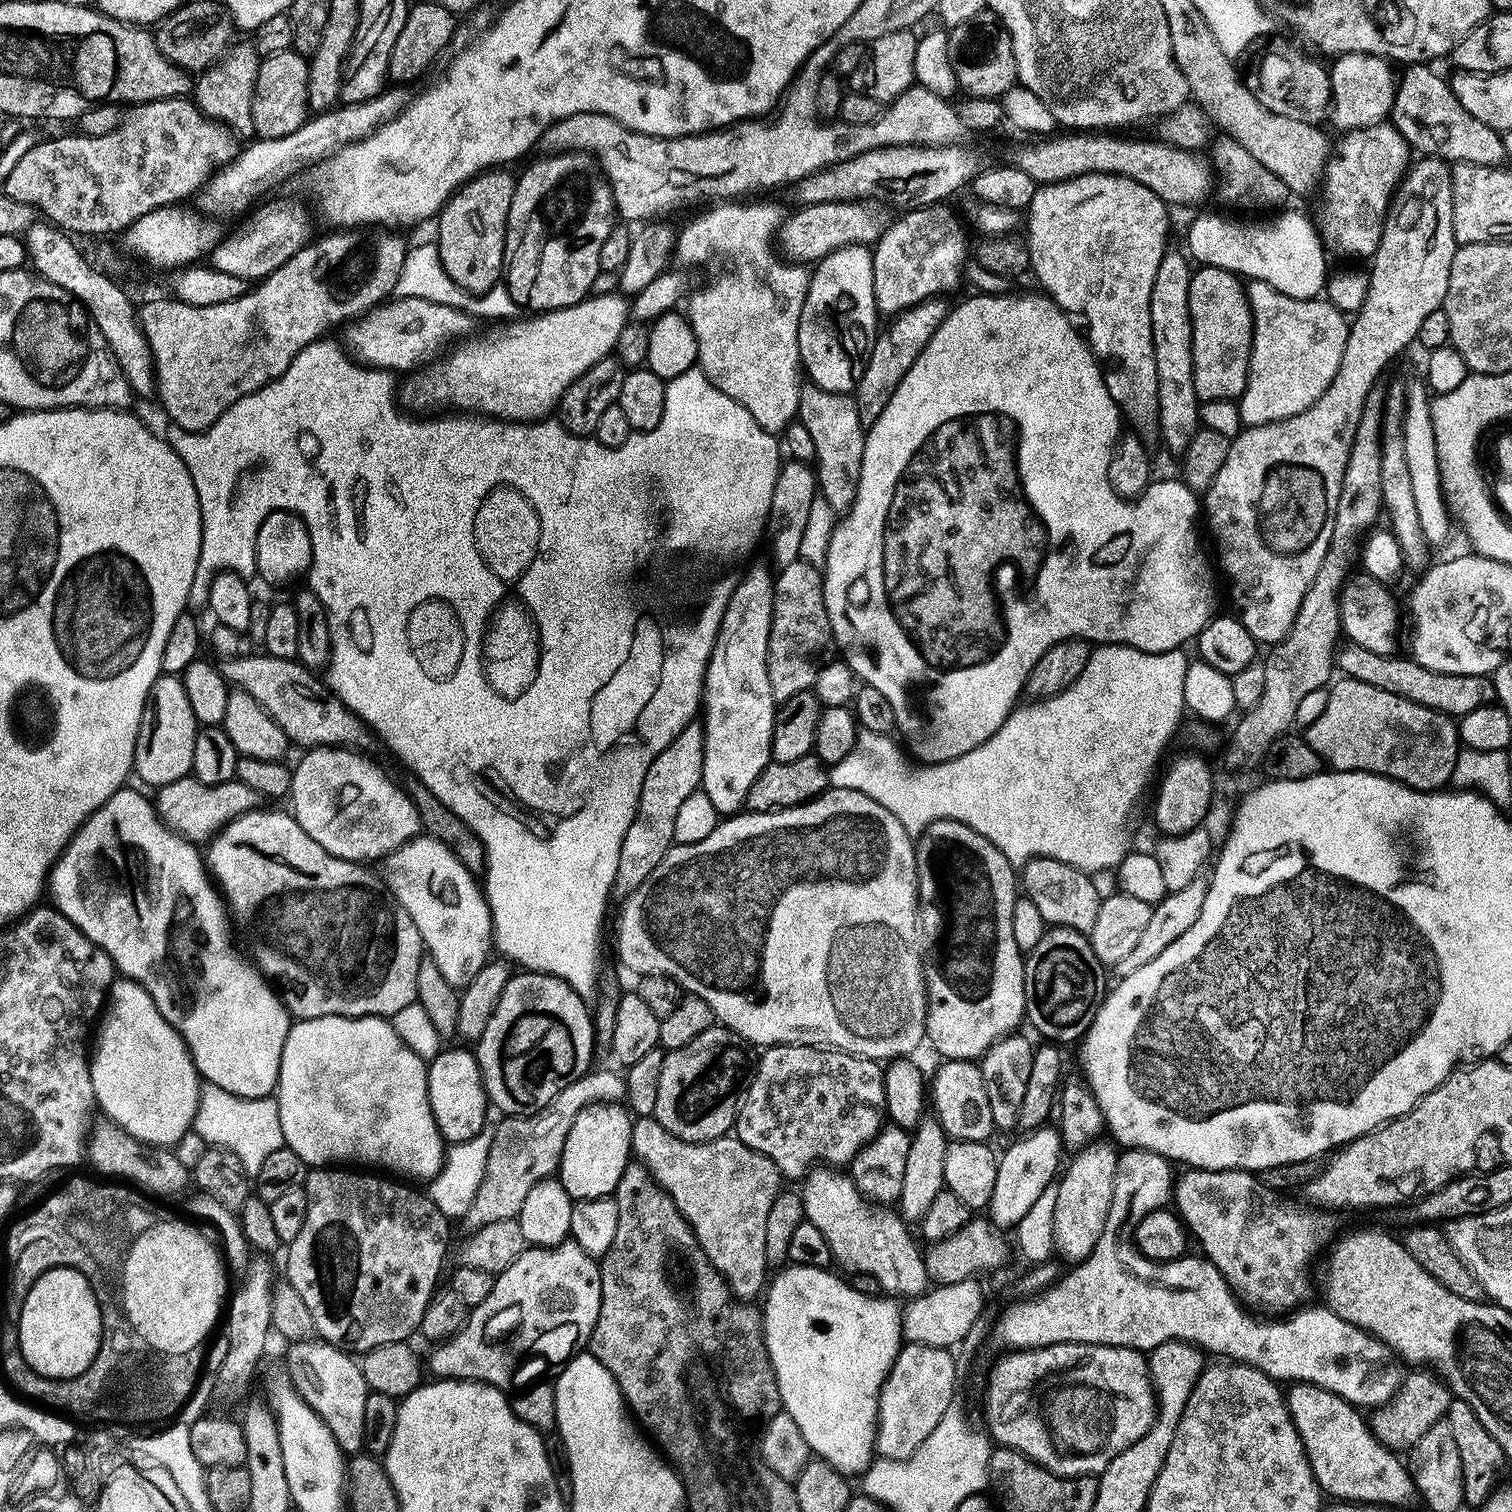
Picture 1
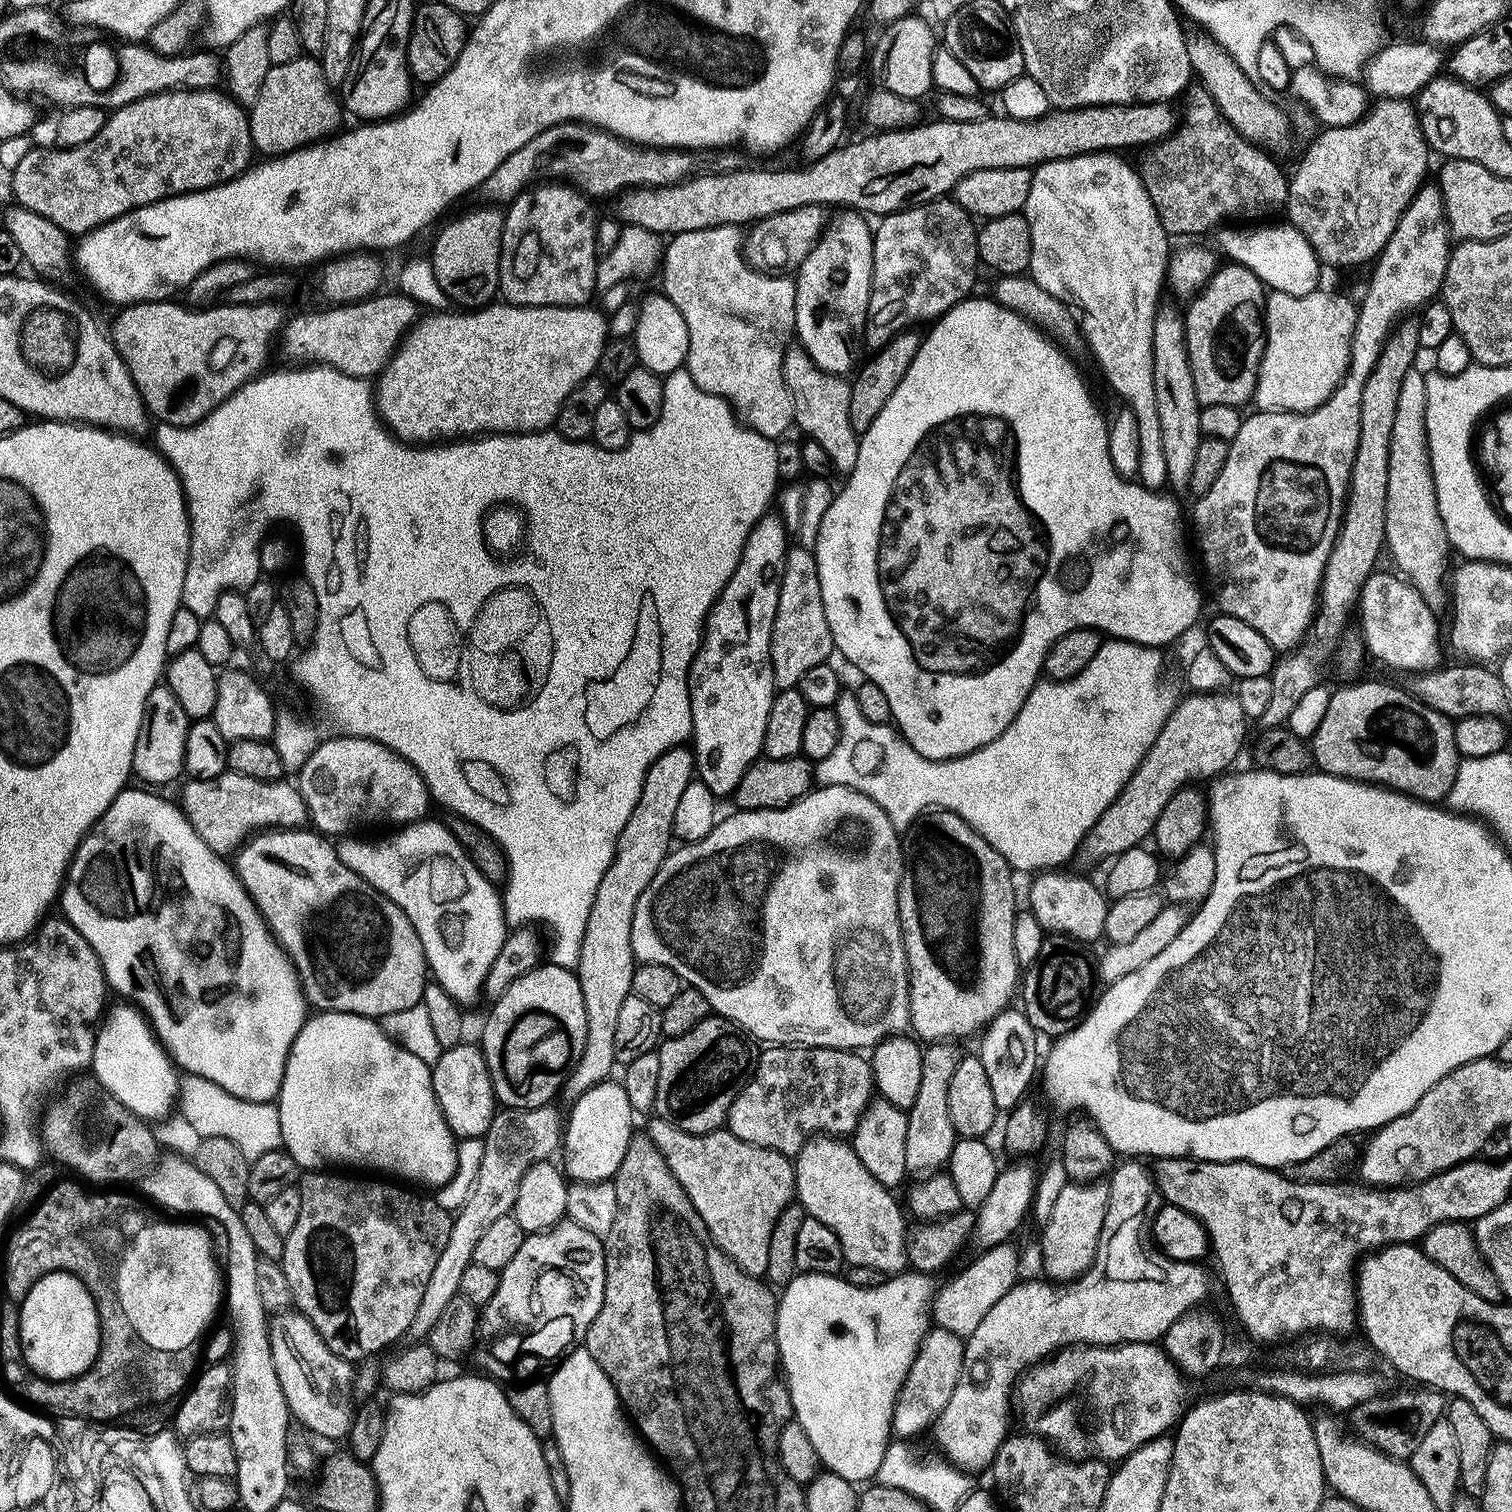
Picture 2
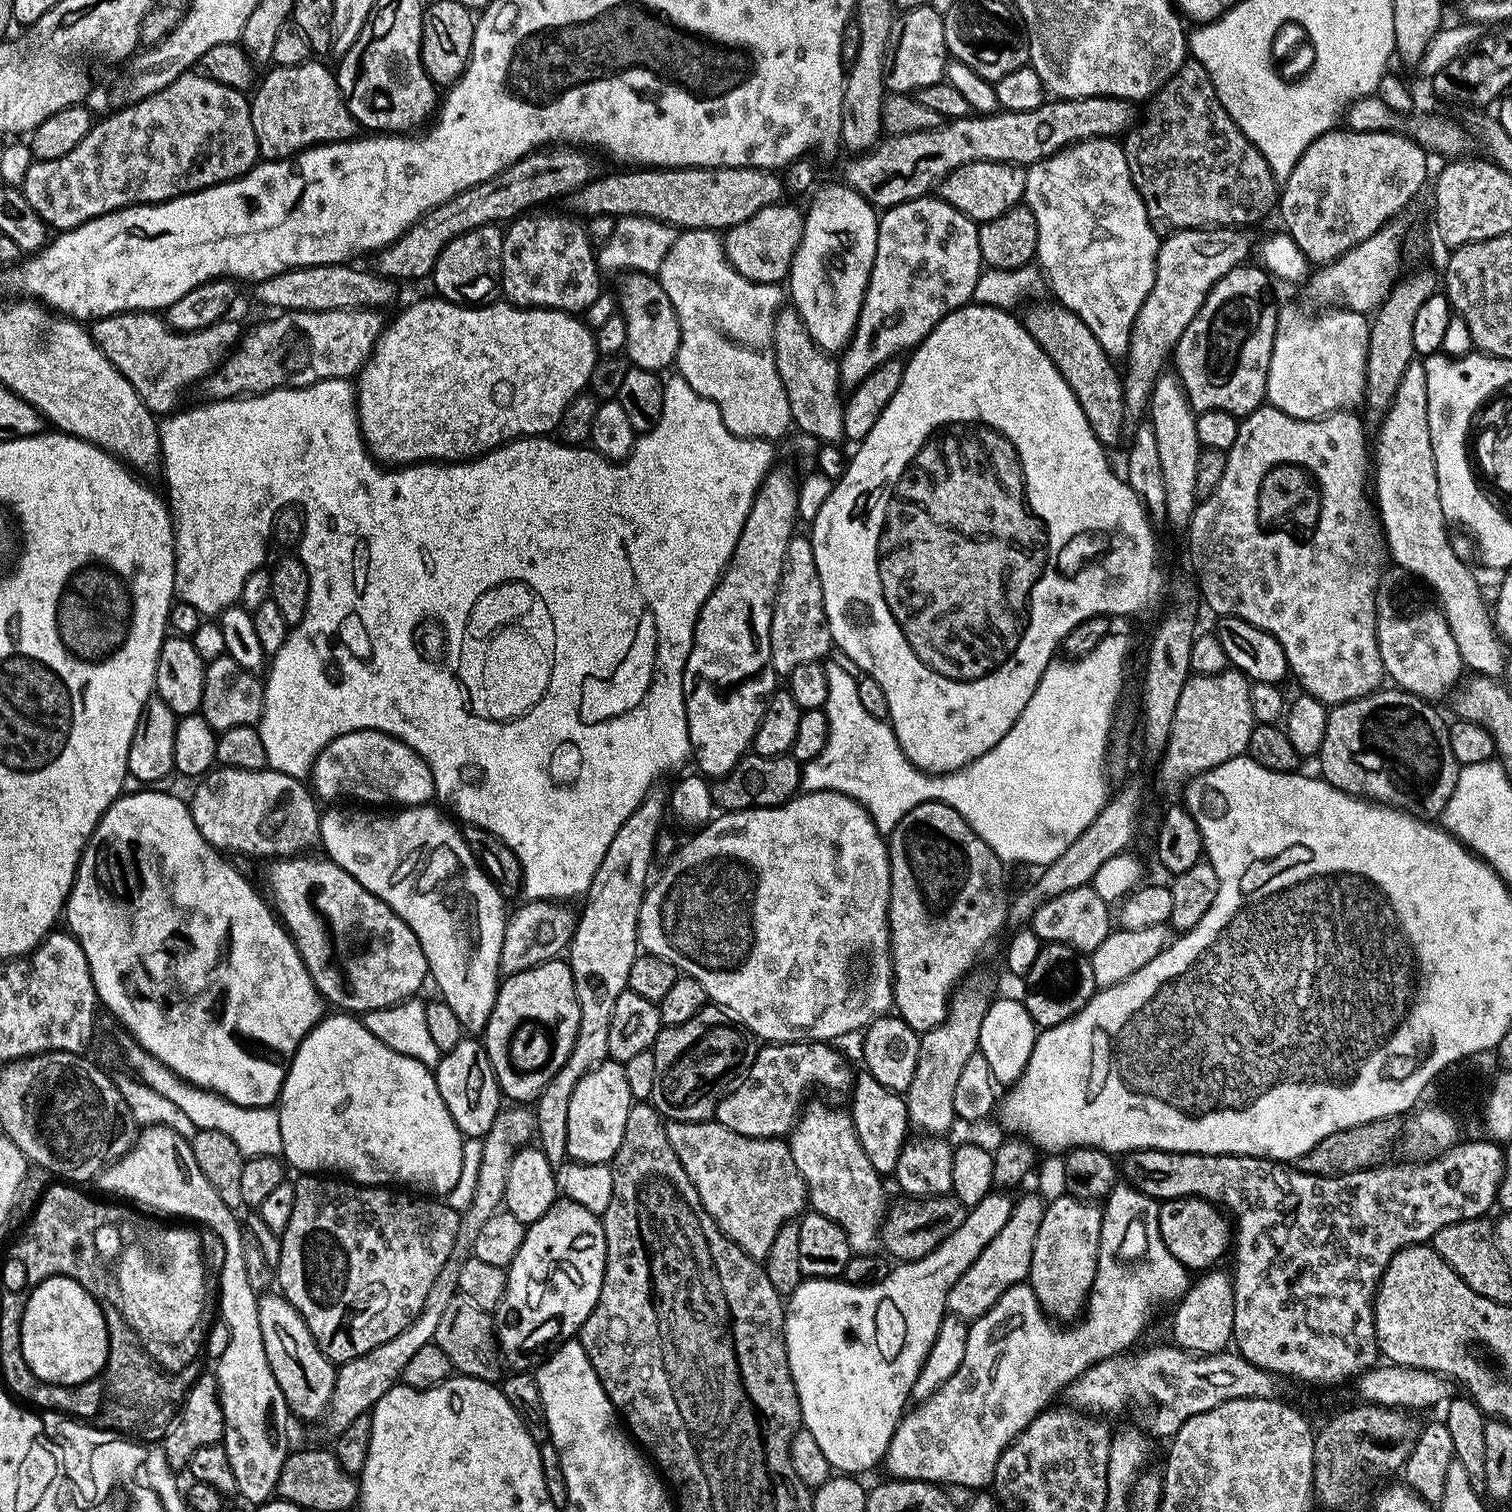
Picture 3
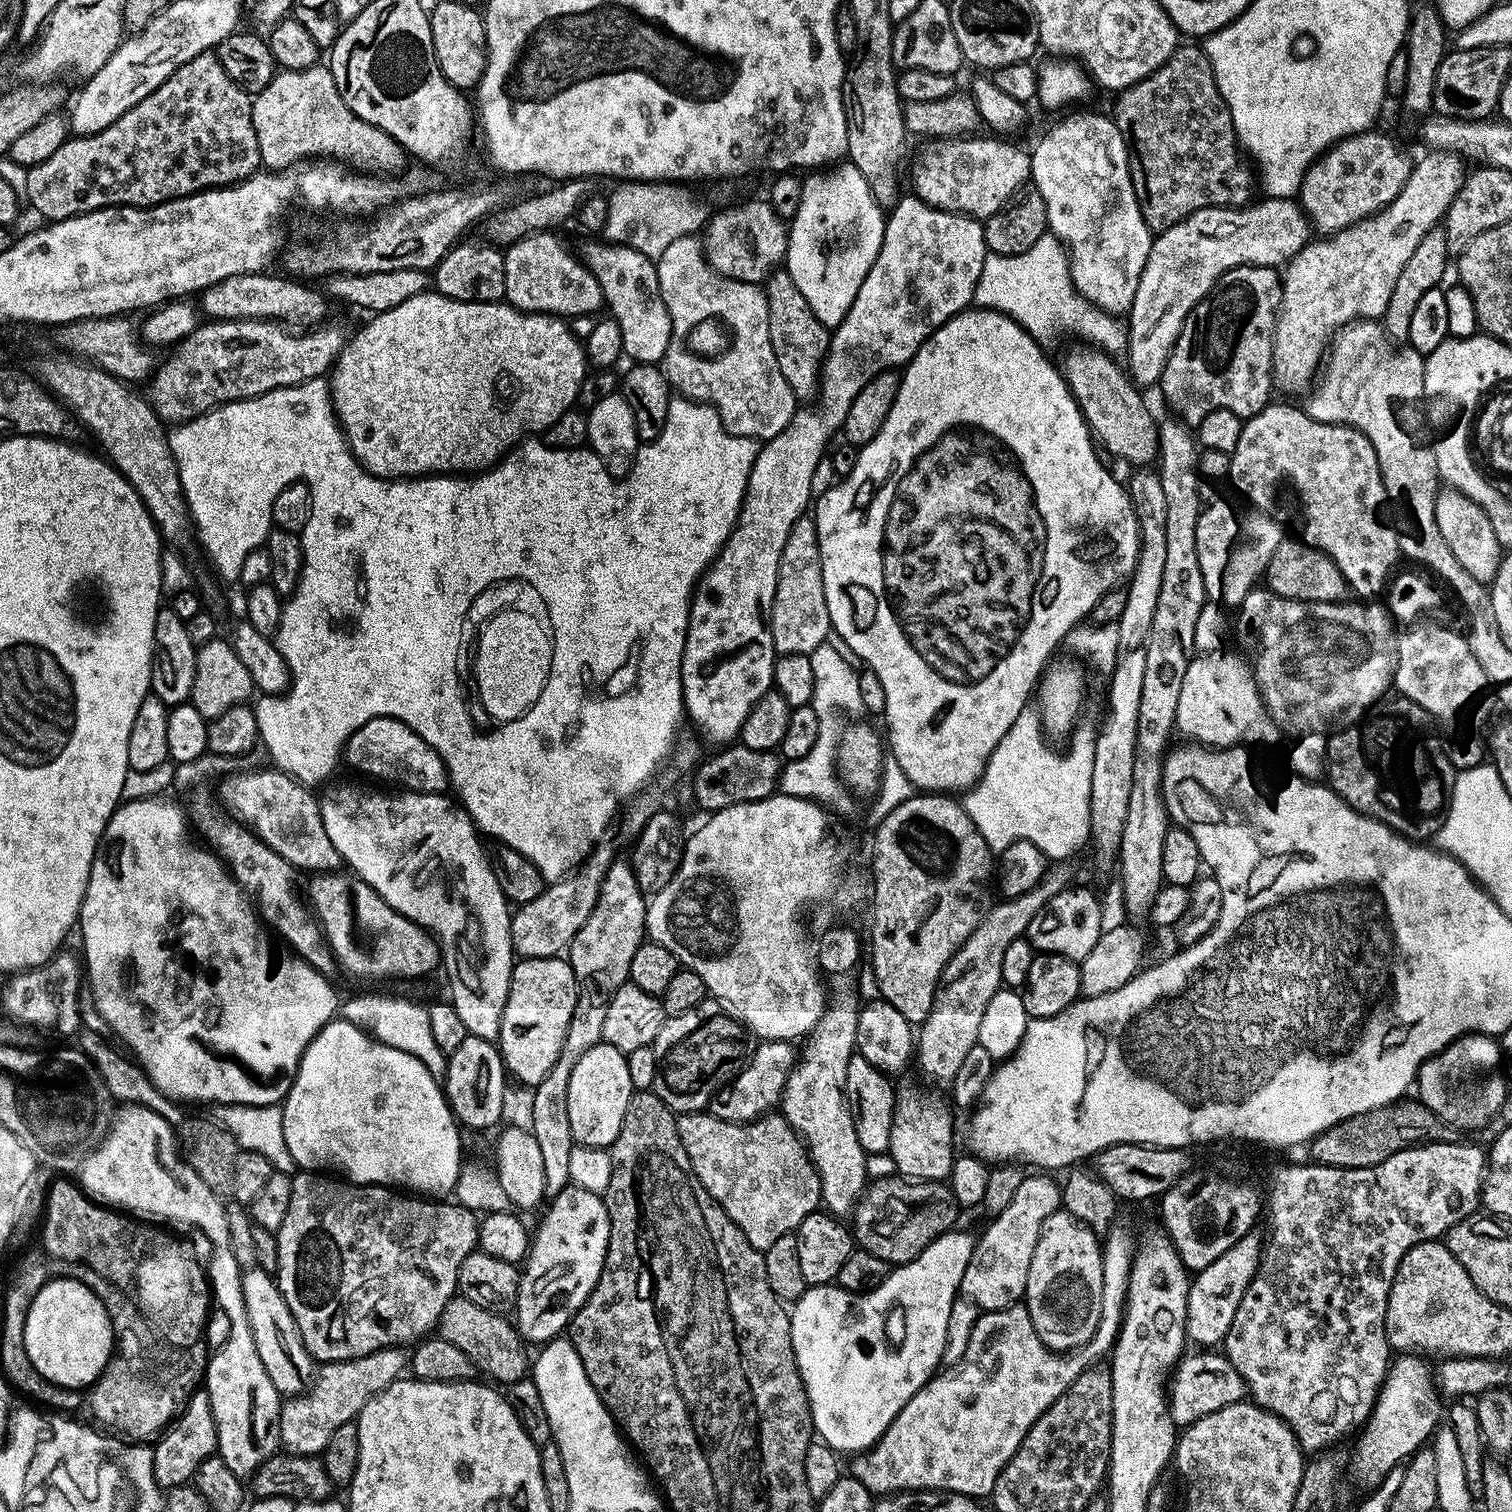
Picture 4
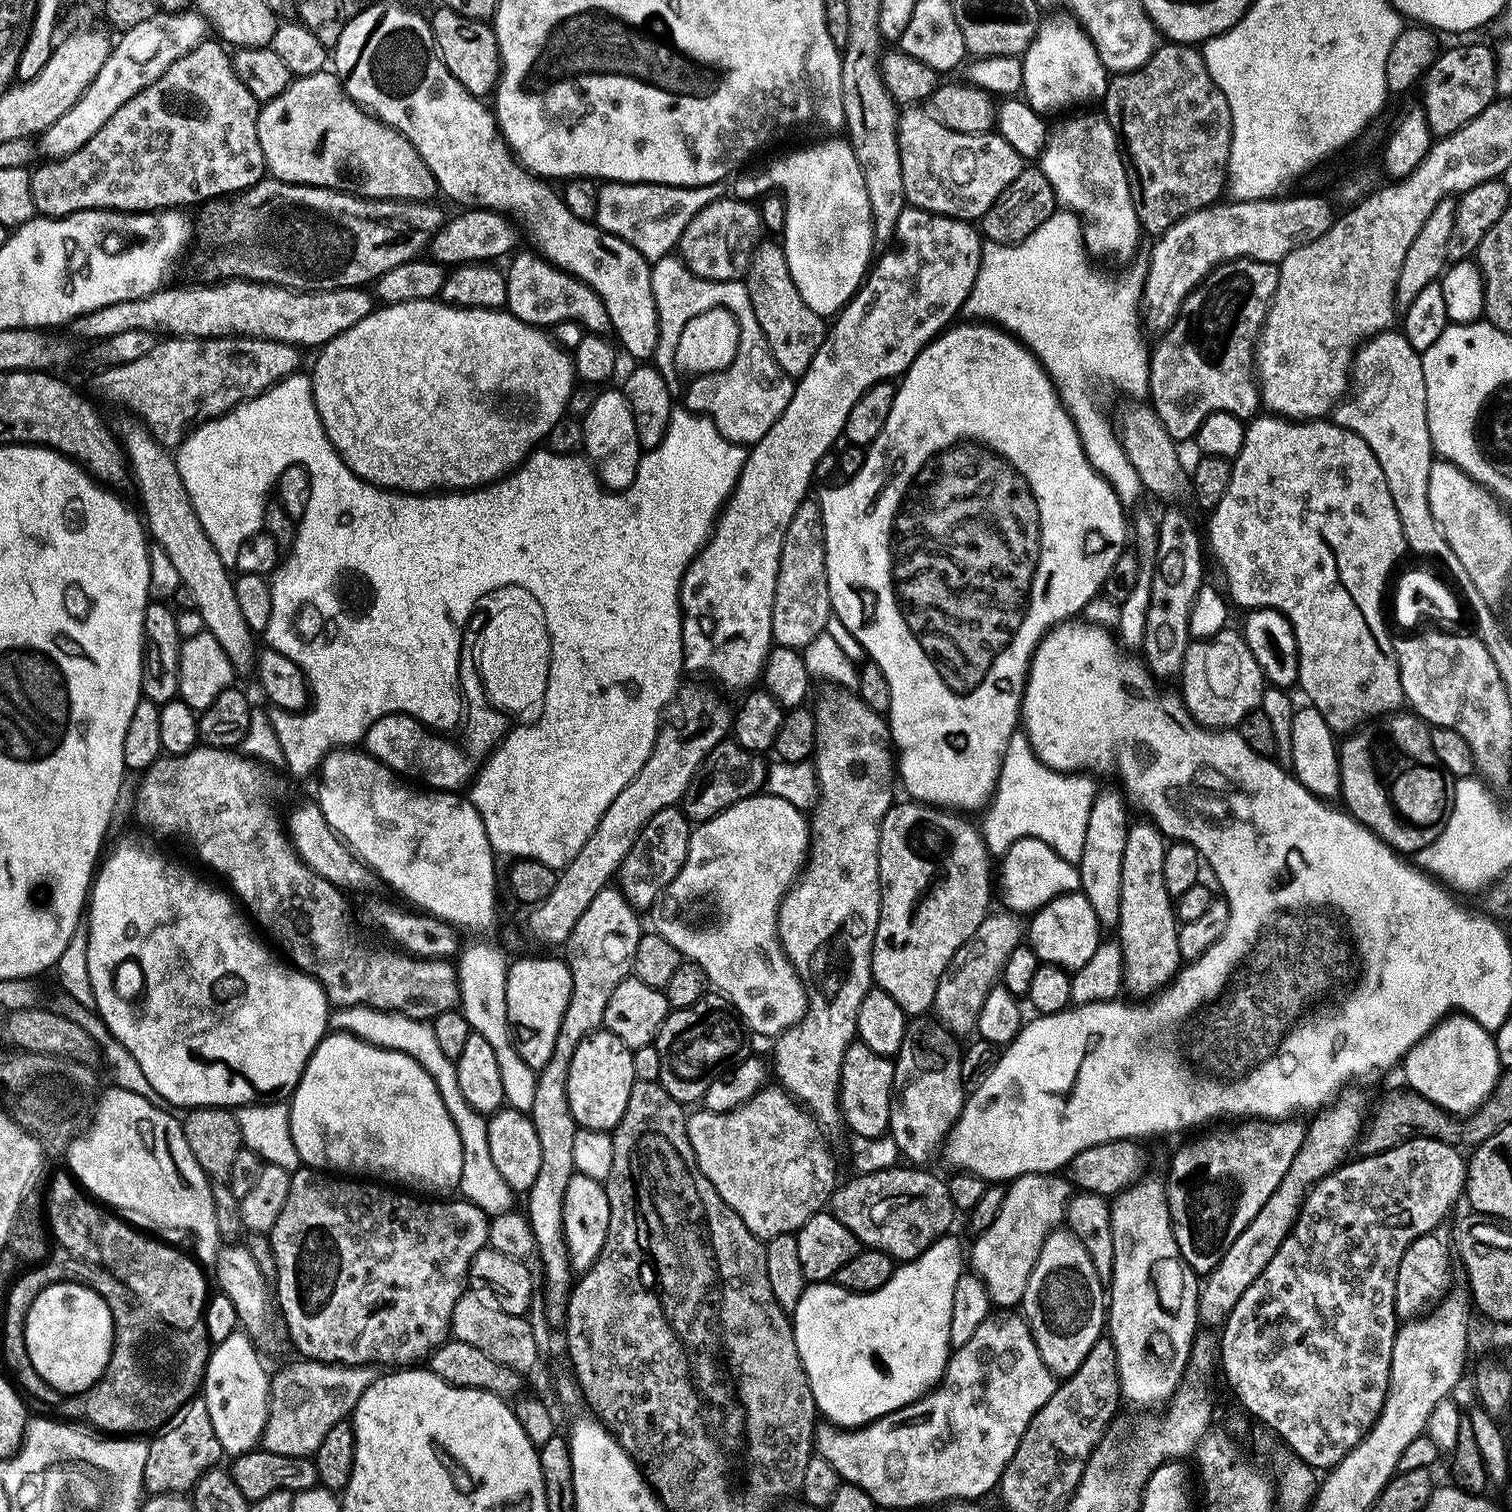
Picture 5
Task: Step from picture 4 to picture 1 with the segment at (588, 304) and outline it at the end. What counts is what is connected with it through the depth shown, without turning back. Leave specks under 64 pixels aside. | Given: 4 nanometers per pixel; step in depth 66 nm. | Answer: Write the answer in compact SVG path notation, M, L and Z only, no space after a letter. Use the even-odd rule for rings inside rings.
M557 152L544 154L539 158L541 160L534 161L524 173L519 173L516 182L514 198L510 202L510 214L506 222L506 246L504 247L504 271L502 273L502 283L508 288L509 297L513 299L520 310L527 310L532 314L569 308L589 295L594 278L601 272L599 255L602 251L602 244L606 242L606 238L610 237L612 228L618 224L618 213L612 197L612 187L604 179L595 156L586 152Z

